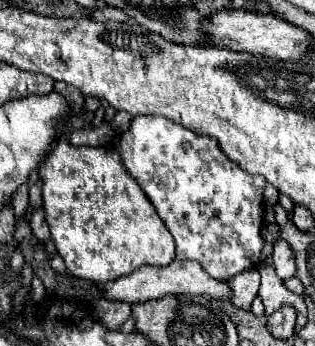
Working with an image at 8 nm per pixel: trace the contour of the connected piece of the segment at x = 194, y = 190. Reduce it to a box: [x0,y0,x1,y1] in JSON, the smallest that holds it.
[111,116,265,280]

